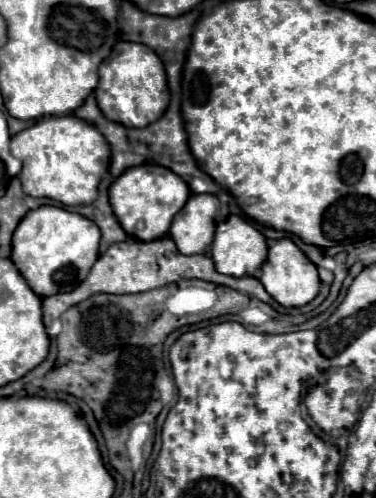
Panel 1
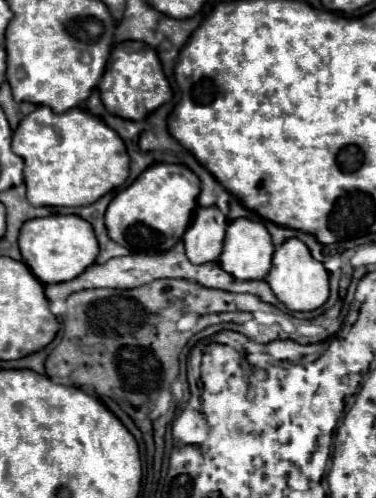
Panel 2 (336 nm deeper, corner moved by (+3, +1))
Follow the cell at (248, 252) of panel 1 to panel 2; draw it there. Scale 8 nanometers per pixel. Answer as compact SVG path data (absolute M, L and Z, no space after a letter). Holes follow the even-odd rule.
M236 219L226 229L224 249L218 262L226 273L232 273L232 277L240 281L250 281L250 279L264 279L268 275L272 267L272 255L274 255L274 245L268 229L262 223L250 219Z

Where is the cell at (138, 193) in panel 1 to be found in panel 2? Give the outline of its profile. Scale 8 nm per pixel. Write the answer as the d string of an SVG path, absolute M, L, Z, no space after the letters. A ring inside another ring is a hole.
M158 163L122 189L106 211L108 237L132 253L164 253L182 241L200 195L200 179L186 165Z

